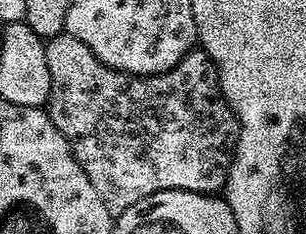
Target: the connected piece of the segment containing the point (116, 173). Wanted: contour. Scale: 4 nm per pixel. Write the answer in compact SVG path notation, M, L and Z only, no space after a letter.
M64 32L45 42L45 55L47 56L47 68L51 72L51 92L47 103L49 119L55 124L55 128L59 128L59 132L63 132L79 168L83 168L83 172L87 172L87 180L91 180L91 188L95 188L95 192L99 192L99 200L103 200L103 204L107 204L109 211L126 210L131 208L131 204L139 204L139 200L164 190L186 190L187 192L212 195L224 191L225 178L229 174L231 151L234 149L239 127L233 109L225 103L225 98L221 95L221 86L217 82L217 69L214 68L213 61L207 57L204 50L200 48L190 50L187 56L183 56L183 60L179 60L179 64L175 64L175 68L158 74L124 74L119 72L115 68L103 64L91 52L91 48L87 48L87 44L75 40L75 36Z

